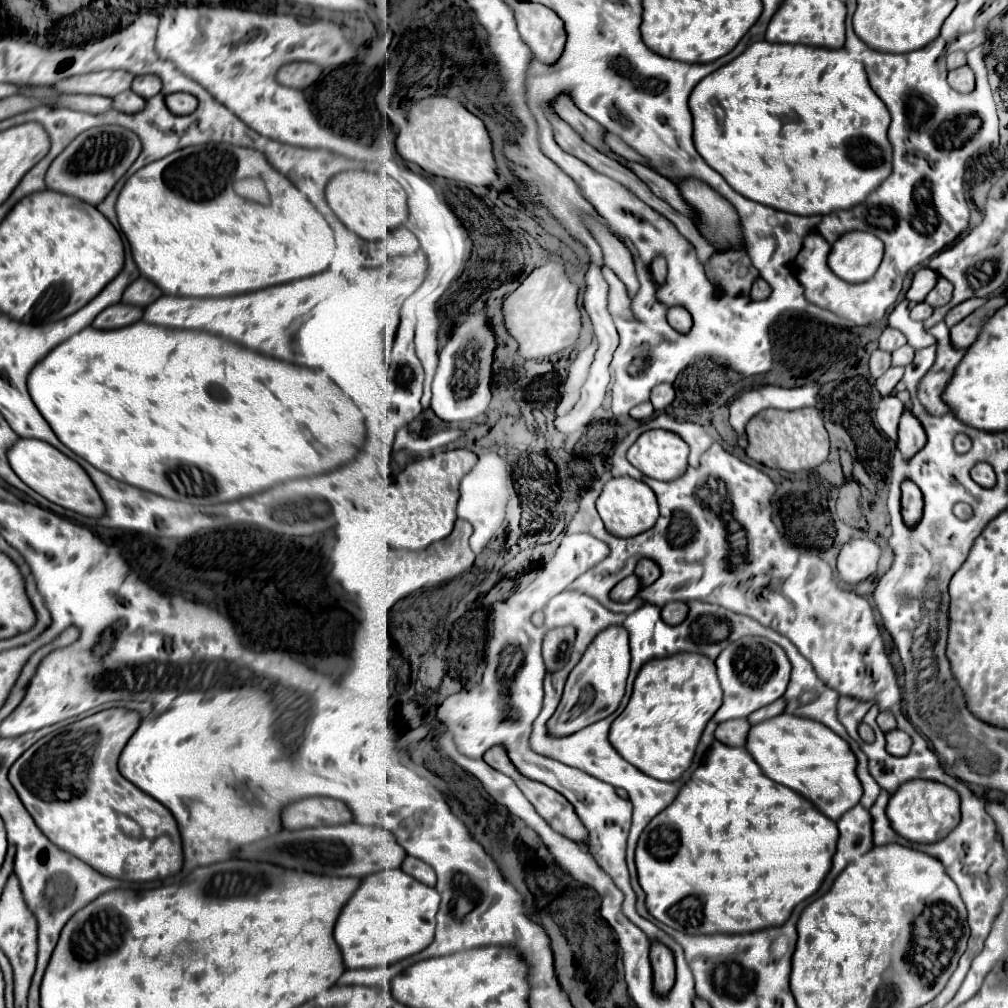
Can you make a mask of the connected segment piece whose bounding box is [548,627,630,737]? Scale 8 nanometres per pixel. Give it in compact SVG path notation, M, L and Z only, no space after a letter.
M608 627L606 631L600 631L588 645L580 663L568 675L564 697L556 713L548 721L548 733L552 737L568 737L612 715L624 697L628 669L630 669L630 647L626 629Z

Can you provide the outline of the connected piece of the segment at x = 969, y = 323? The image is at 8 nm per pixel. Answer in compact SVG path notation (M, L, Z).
M990 297L980 309L976 309L974 313L970 313L966 319L962 319L958 325L954 325L950 329L950 341L954 347L958 349L966 349L970 347L970 343L976 339L982 323L986 323L986 319L990 315L994 315L994 311L998 307L1002 307L1006 303L1004 297Z

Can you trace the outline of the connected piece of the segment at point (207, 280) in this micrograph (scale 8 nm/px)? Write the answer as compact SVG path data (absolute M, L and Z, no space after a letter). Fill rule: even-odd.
M210 143L210 145L196 145L196 147L186 147L182 151L170 153L146 167L142 167L140 171L136 171L122 187L118 199L116 199L116 217L118 217L118 225L120 231L124 233L124 237L130 243L130 251L132 251L132 259L136 263L136 267L140 269L140 275L150 279L154 285L158 285L162 289L164 295L178 295L178 297L226 297L226 295L240 295L240 293L250 293L250 291L258 291L262 287L272 287L278 283L288 283L294 279L304 279L316 273L322 273L324 269L328 269L332 255L334 255L334 233L328 227L328 223L322 219L322 215L318 215L318 211L314 209L314 205L296 189L292 187L292 183L280 175L260 151L254 149L246 149L246 147L236 147L236 145L226 145L226 143ZM244 177L262 177L266 183L272 183L272 201L270 205L260 205L248 199L242 199L240 195L234 193L232 183L234 179L244 179Z

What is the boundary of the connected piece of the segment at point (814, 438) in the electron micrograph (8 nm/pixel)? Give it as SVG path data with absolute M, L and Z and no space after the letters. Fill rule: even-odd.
M806 407L798 411L778 411L766 409L746 425L748 447L746 455L760 465L770 469L782 469L790 473L798 471L812 471L828 457L828 433L824 429L824 421L816 407Z

